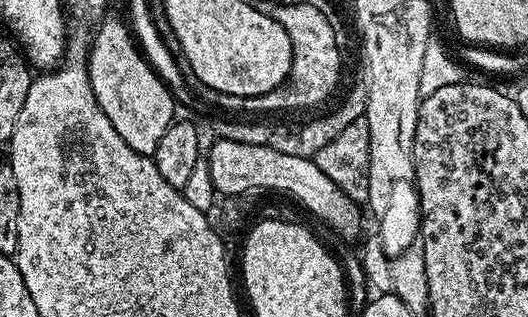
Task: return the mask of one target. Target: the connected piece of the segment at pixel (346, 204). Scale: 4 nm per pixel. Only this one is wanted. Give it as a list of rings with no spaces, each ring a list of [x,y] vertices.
[[[217,138],[214,143],[210,150],[208,147],[207,157],[218,195],[245,196],[250,193],[248,190],[278,190],[281,193],[278,195],[288,196],[302,211],[310,210],[339,237],[353,238],[360,232],[362,207],[353,202],[327,172],[319,169],[312,157],[287,156],[287,152],[275,152],[270,146],[239,144],[226,138]]]

